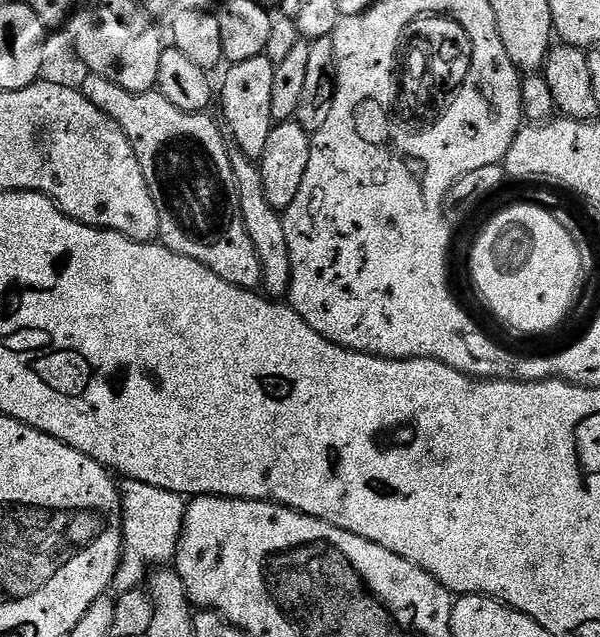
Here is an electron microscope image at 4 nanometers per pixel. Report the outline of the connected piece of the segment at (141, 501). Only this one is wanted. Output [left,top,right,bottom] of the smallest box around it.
[111,481,187,595]

